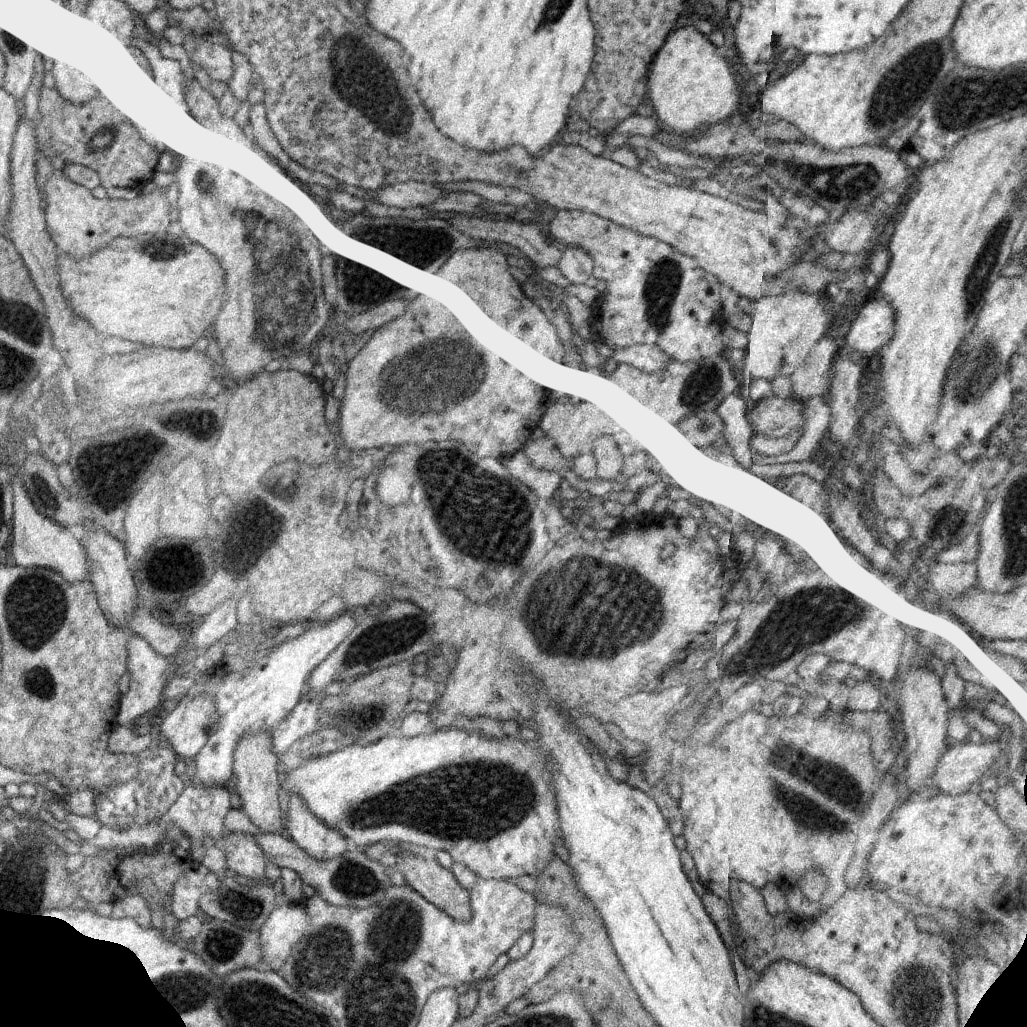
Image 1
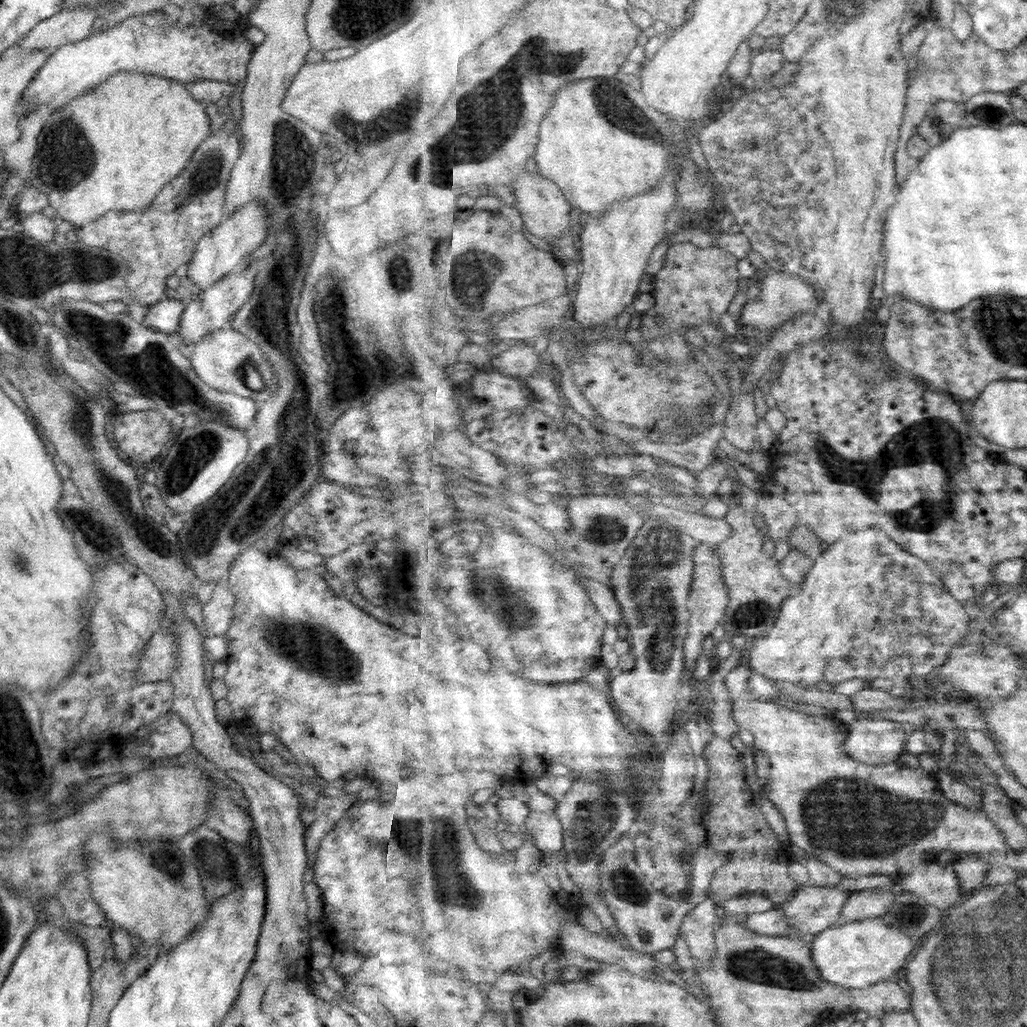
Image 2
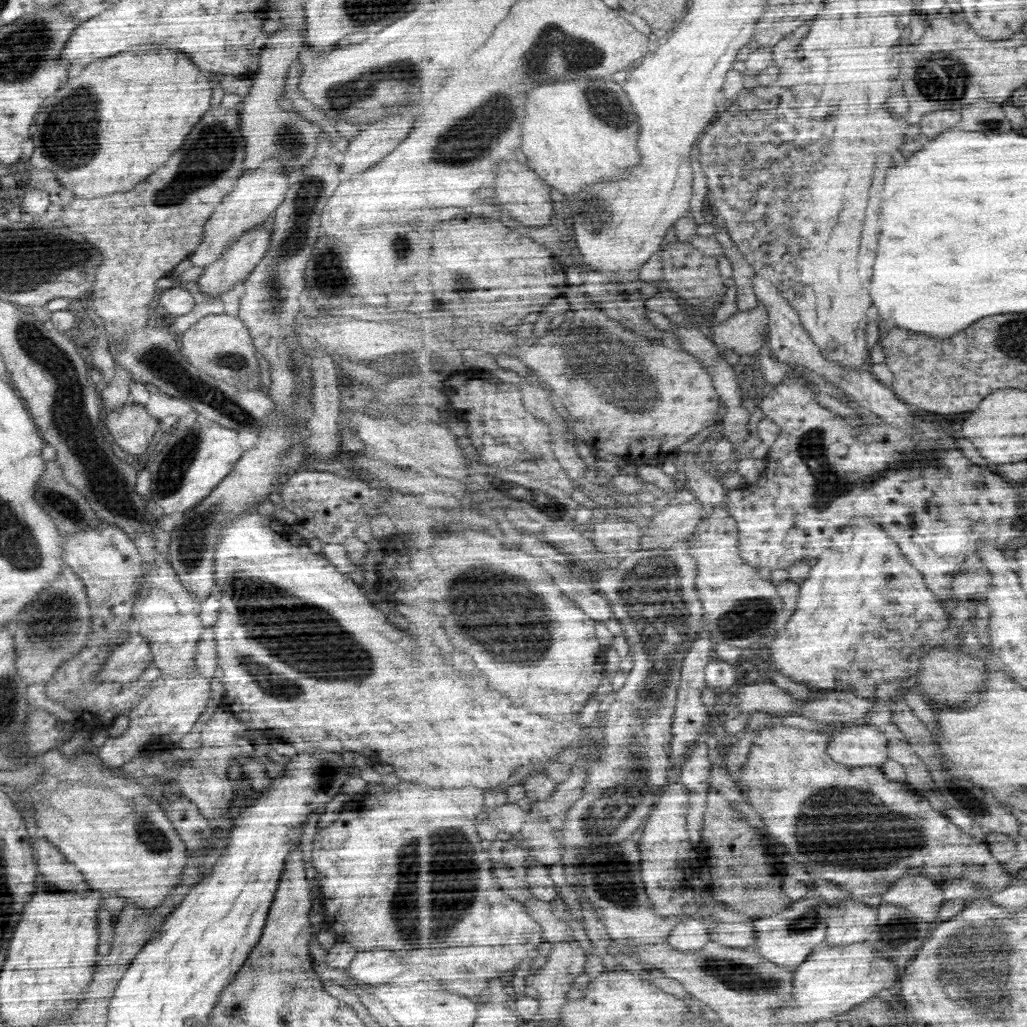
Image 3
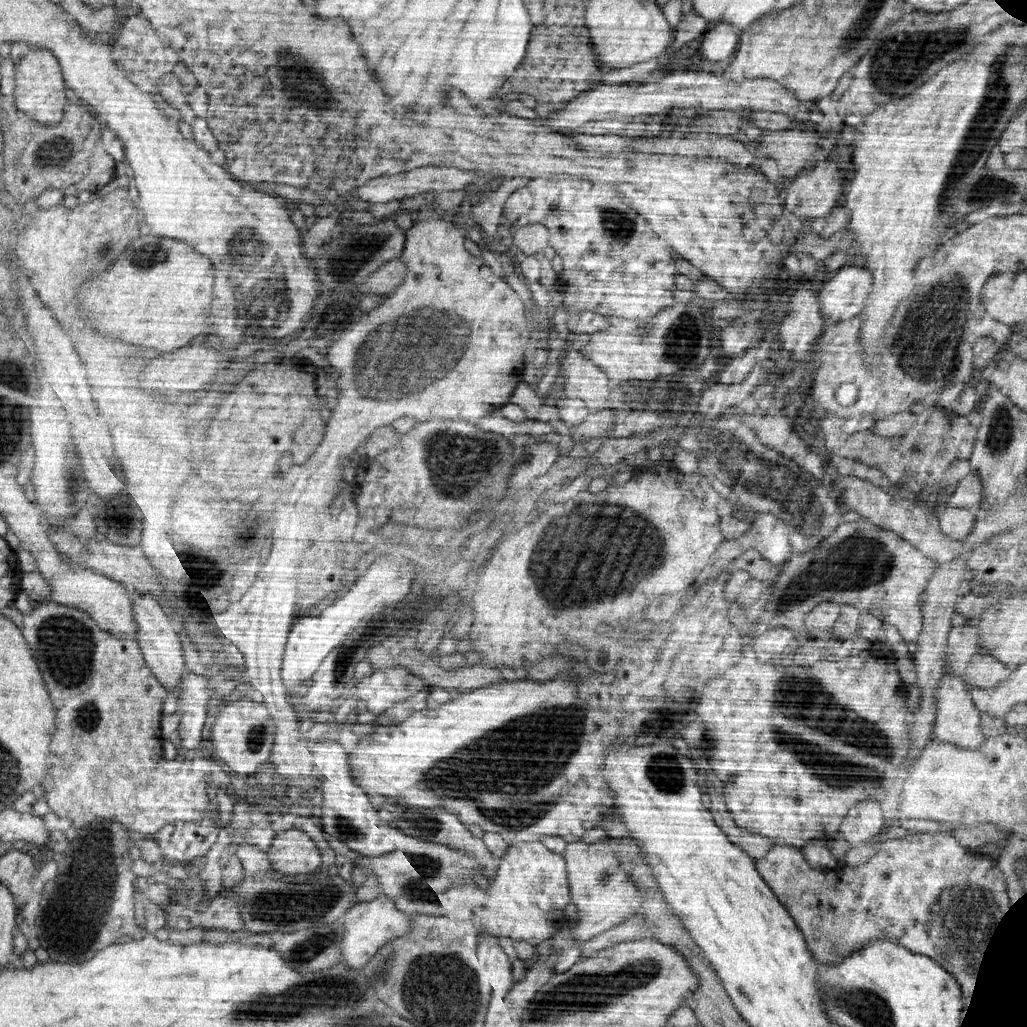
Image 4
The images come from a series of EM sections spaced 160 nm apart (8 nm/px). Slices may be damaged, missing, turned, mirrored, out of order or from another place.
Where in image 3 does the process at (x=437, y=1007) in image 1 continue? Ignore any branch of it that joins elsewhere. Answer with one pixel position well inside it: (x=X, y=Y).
(x=129, y=660)

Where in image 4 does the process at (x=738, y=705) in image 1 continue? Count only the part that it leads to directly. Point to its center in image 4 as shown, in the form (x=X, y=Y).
(x=770, y=644)

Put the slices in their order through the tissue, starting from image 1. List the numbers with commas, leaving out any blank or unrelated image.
1, 4, 3, 2

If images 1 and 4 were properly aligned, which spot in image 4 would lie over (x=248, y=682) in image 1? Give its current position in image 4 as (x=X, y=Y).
(x=265, y=673)

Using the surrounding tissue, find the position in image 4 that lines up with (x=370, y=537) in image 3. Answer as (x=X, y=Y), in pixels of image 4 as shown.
(x=468, y=642)

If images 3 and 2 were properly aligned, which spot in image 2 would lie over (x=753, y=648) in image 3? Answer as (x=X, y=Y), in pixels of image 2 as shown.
(x=754, y=636)

